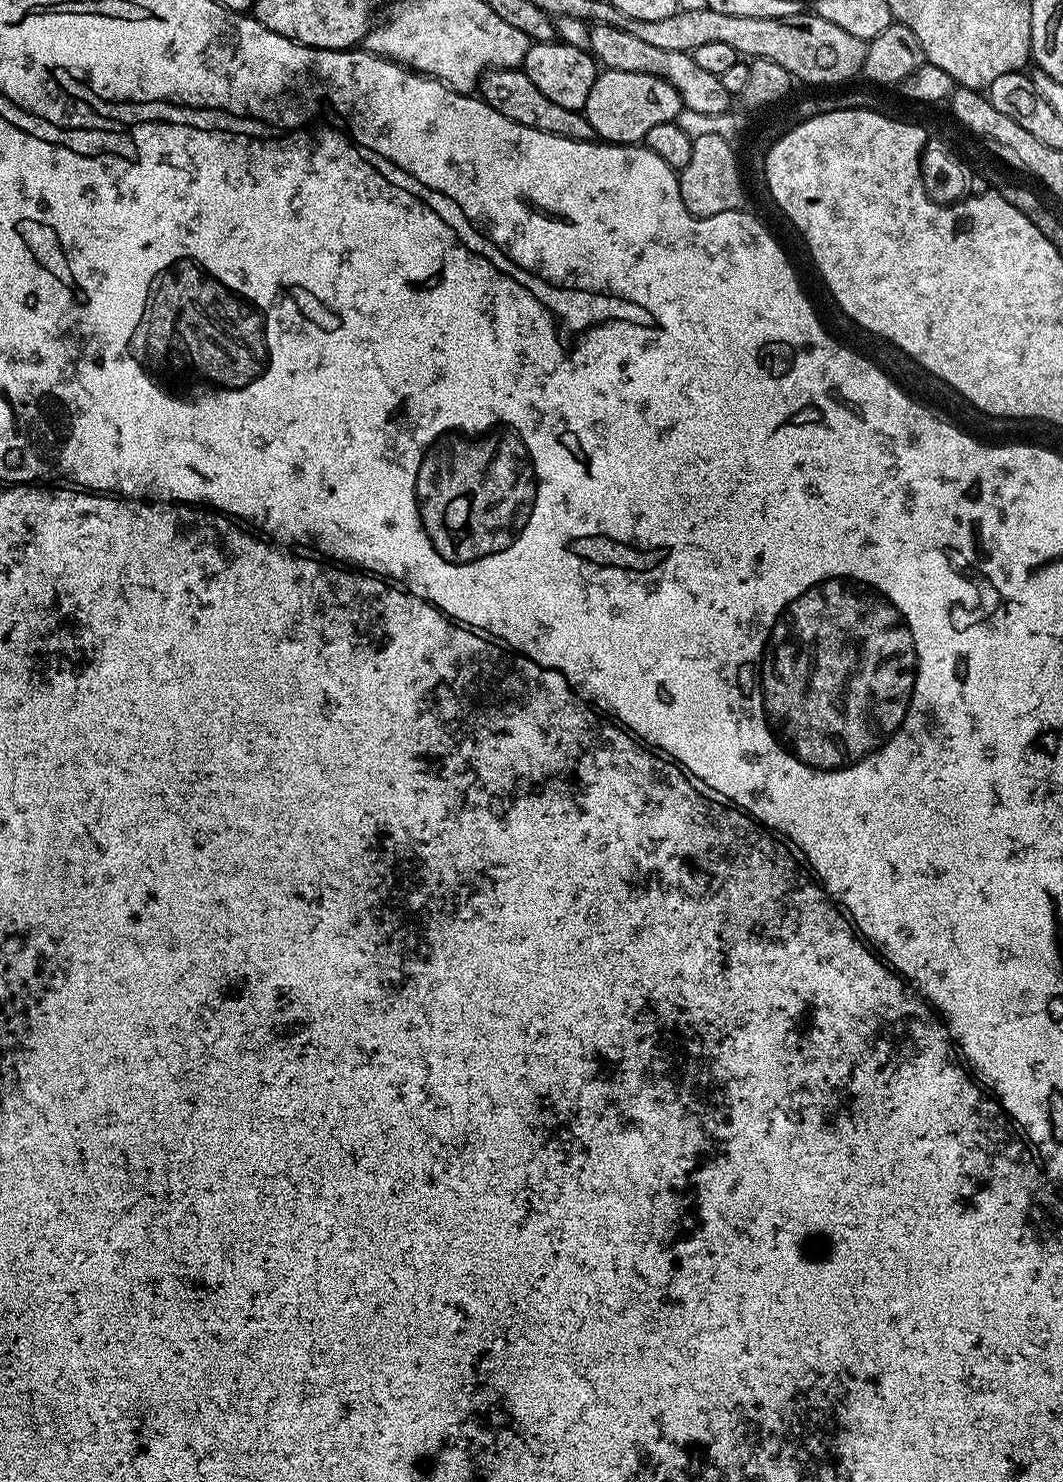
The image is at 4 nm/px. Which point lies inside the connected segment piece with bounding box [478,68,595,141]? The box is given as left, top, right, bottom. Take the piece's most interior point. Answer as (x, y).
(509, 91)

